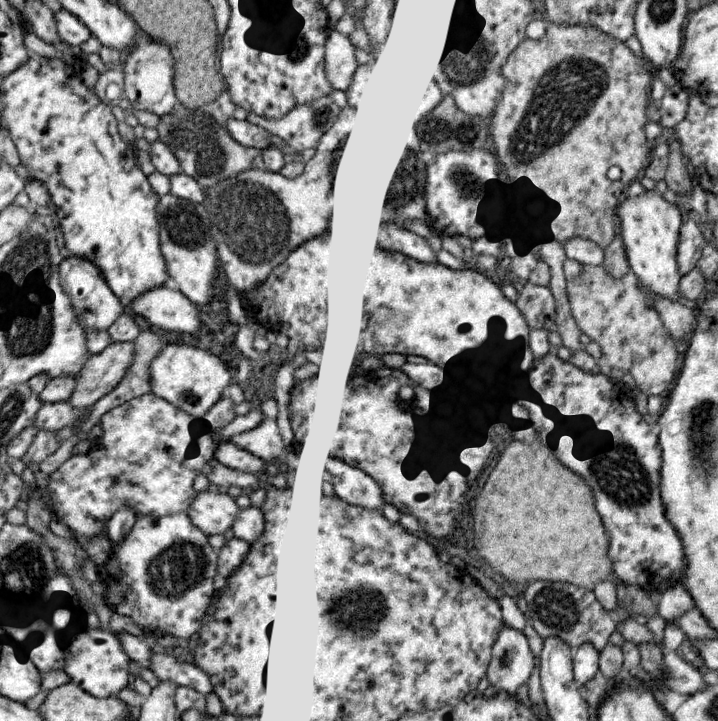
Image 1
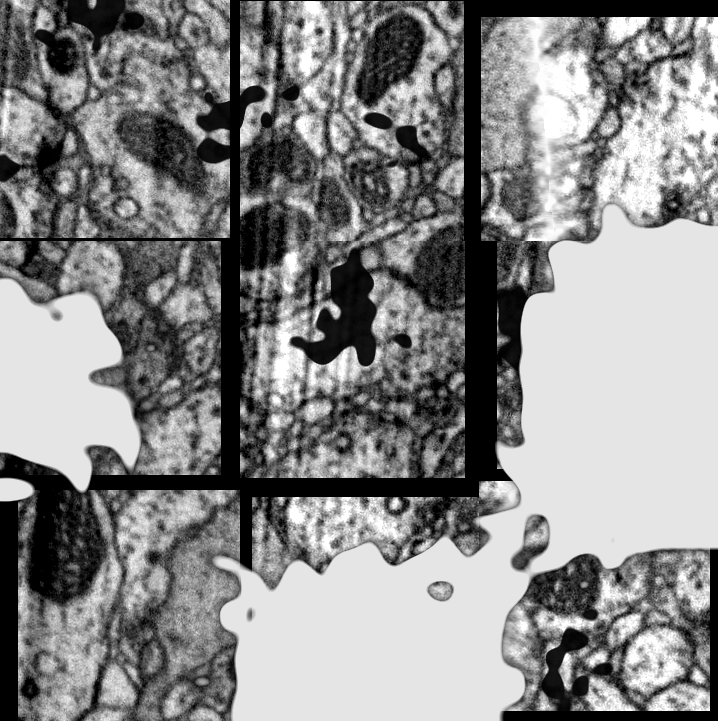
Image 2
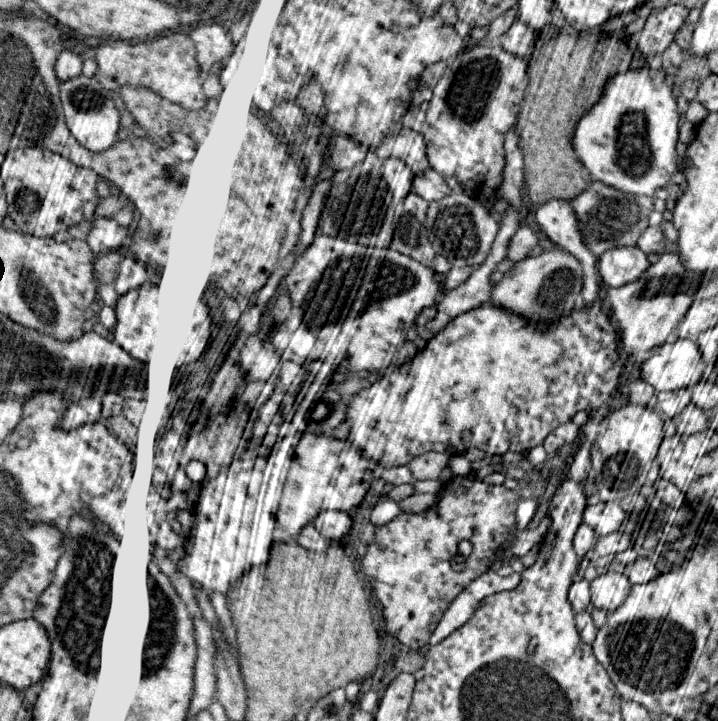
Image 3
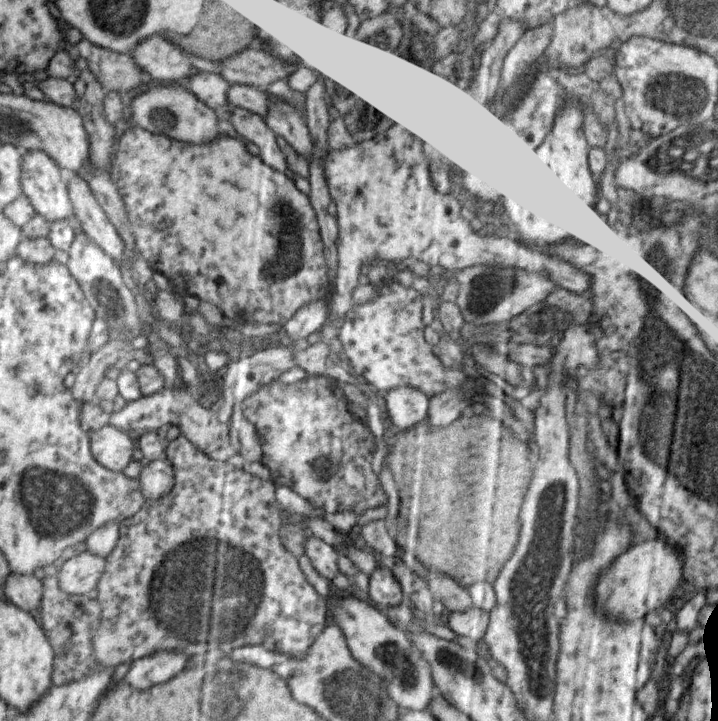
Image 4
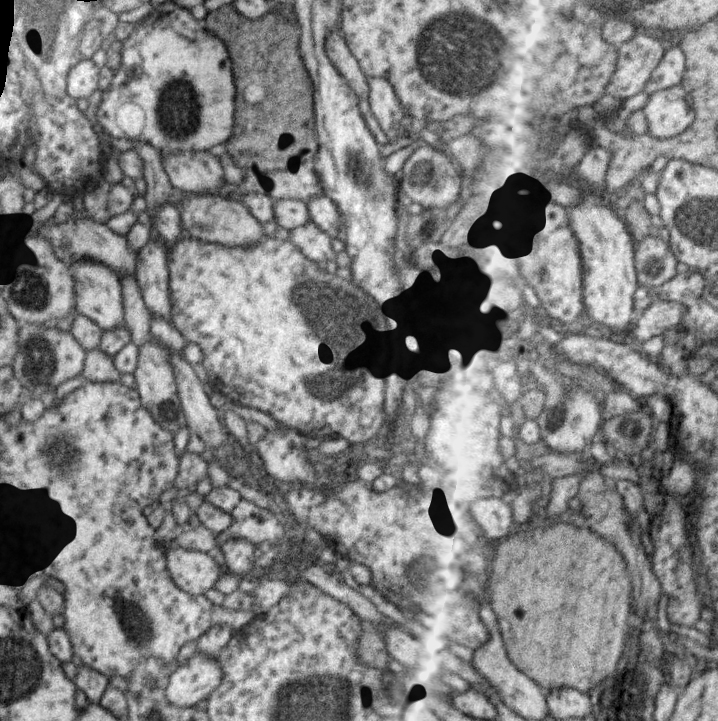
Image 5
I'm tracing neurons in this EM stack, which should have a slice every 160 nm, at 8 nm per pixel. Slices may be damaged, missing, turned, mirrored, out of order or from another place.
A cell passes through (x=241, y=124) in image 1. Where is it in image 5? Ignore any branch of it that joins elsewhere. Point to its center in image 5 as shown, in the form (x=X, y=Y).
(x=201, y=172)

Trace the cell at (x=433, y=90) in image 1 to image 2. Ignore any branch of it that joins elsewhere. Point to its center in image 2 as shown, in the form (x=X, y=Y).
(x=310, y=127)

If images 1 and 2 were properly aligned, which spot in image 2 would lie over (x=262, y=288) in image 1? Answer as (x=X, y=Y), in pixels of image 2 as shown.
(x=442, y=332)

